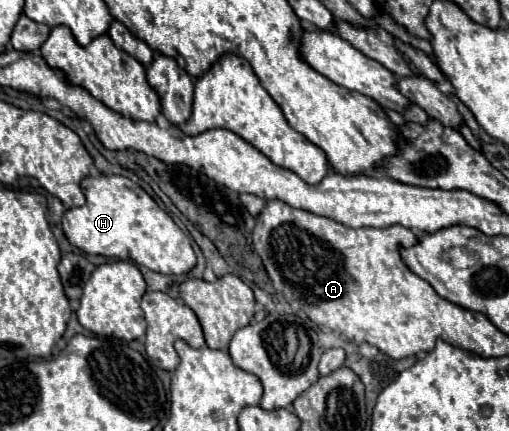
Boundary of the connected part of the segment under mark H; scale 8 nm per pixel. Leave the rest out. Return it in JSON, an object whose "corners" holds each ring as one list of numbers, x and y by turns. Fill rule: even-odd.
{"corners":[[88,175,82,179,80,187,86,195,86,203,82,207,68,209,62,217,62,229,74,247,92,255,134,261,156,273,168,275,188,273,196,265,190,239,180,231,172,217,128,177]]}

